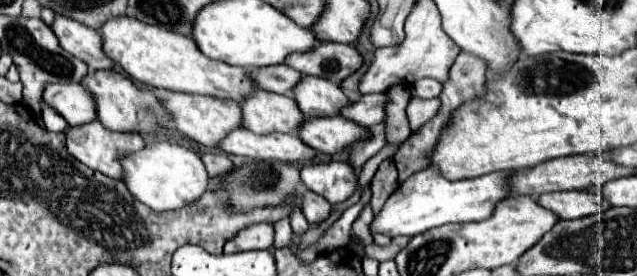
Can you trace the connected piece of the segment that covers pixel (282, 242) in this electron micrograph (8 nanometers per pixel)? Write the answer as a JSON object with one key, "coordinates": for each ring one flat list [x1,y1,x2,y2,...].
{"coordinates":[[285,217,285,219,275,223,275,243,273,243,273,247,281,249,289,243,289,239,291,239,291,225,289,225,289,217]]}

